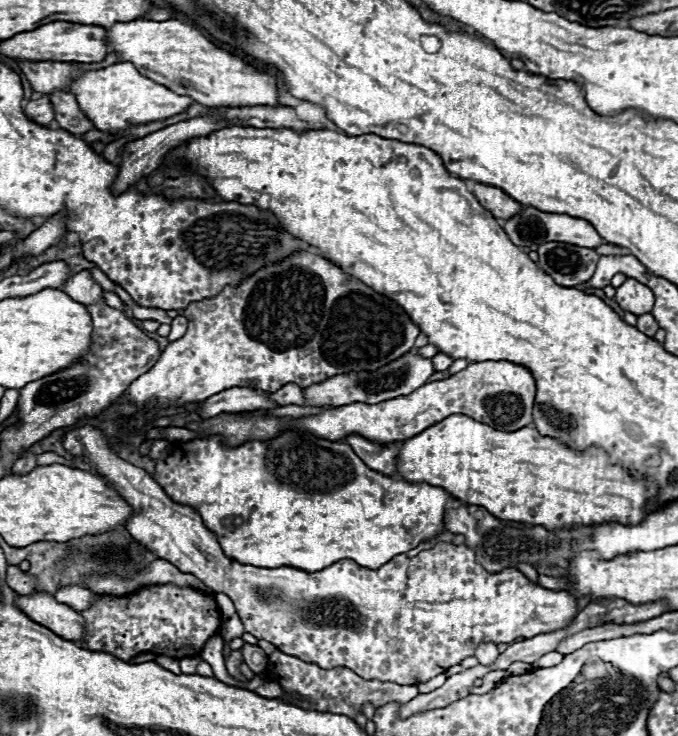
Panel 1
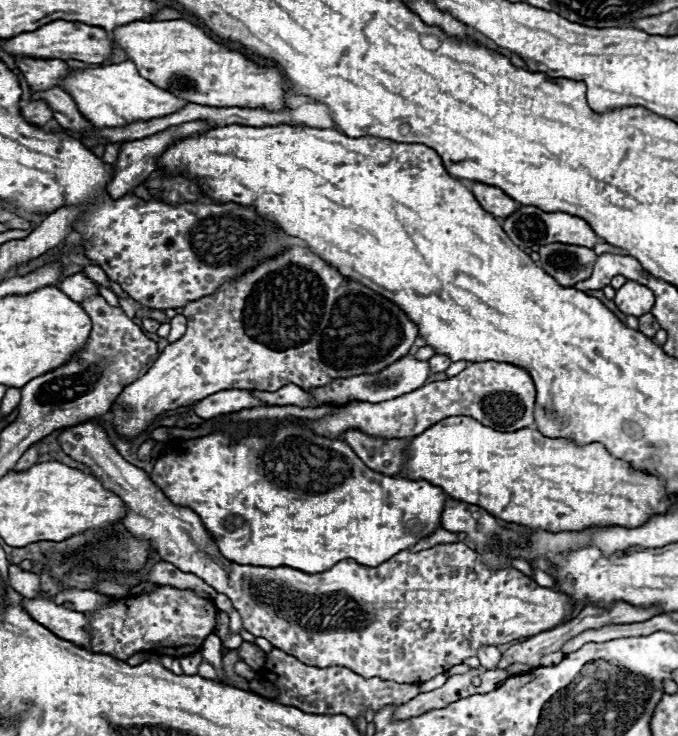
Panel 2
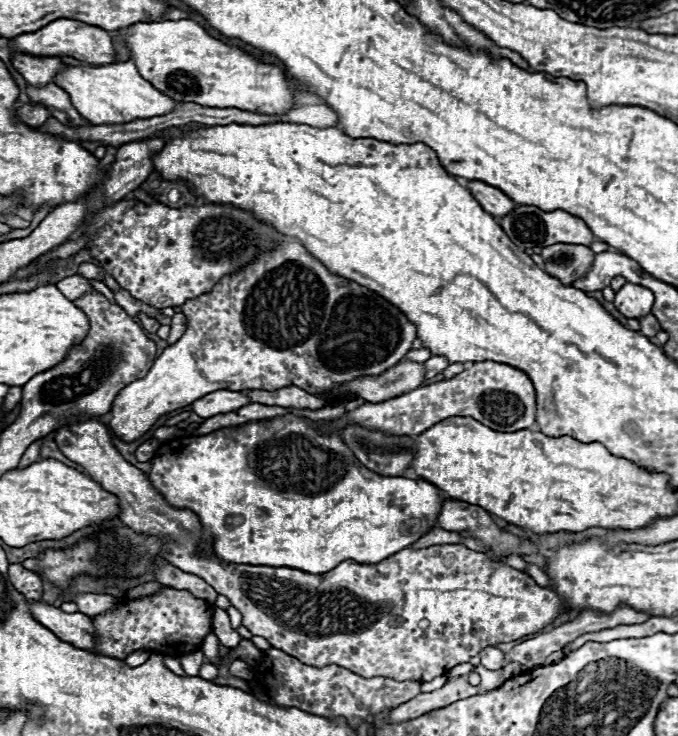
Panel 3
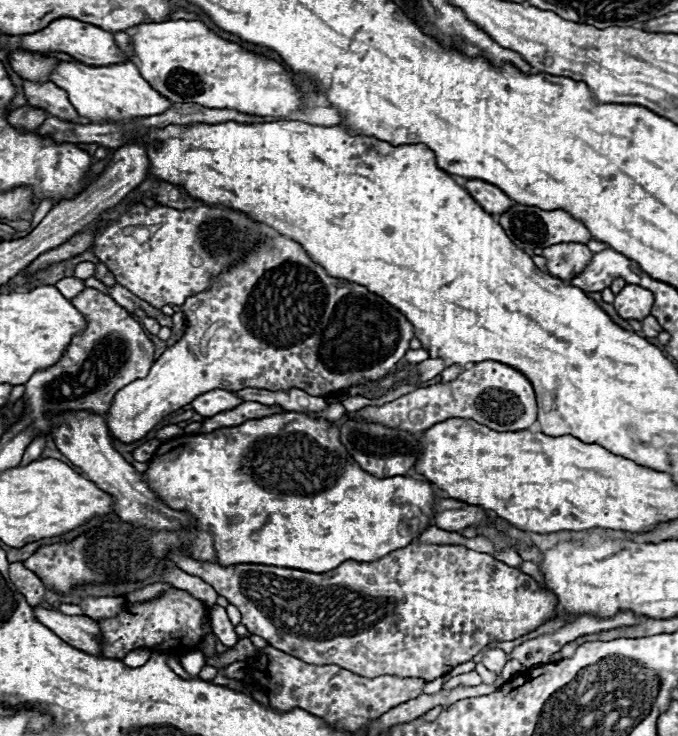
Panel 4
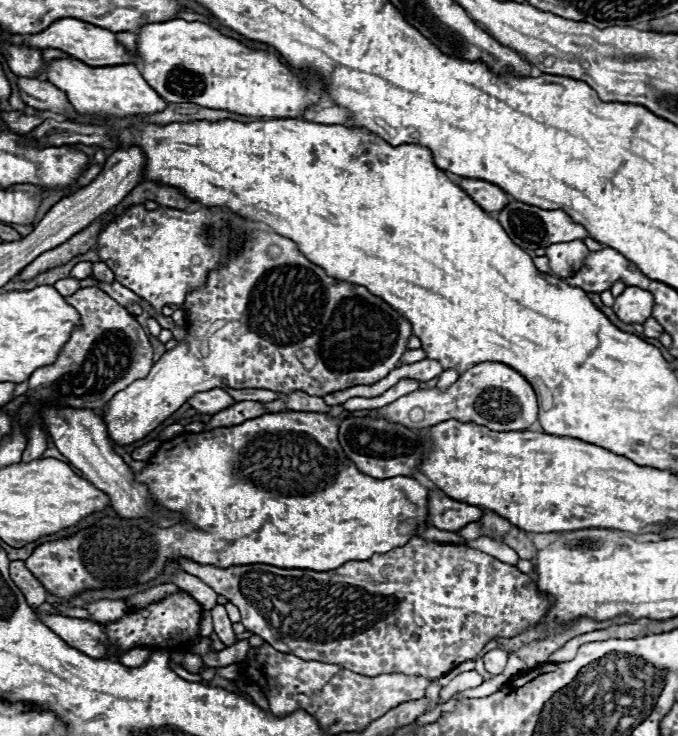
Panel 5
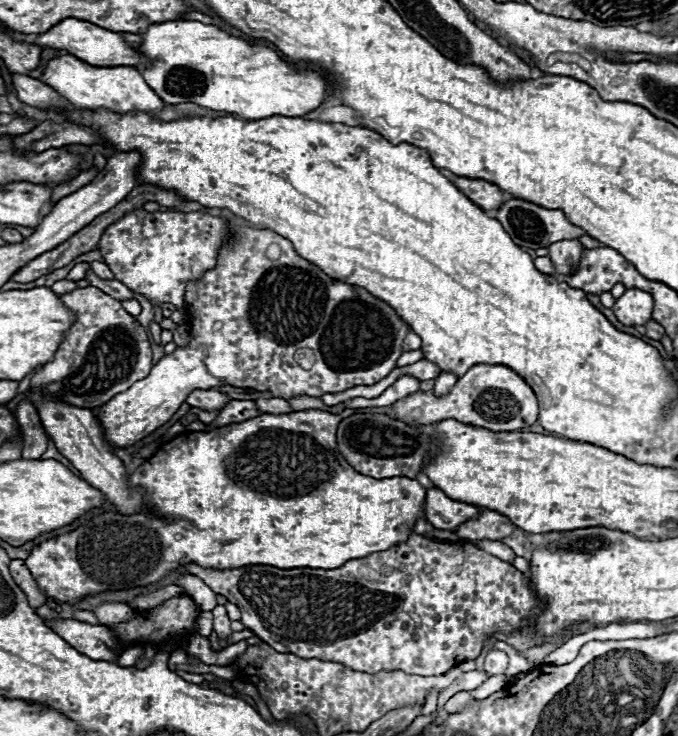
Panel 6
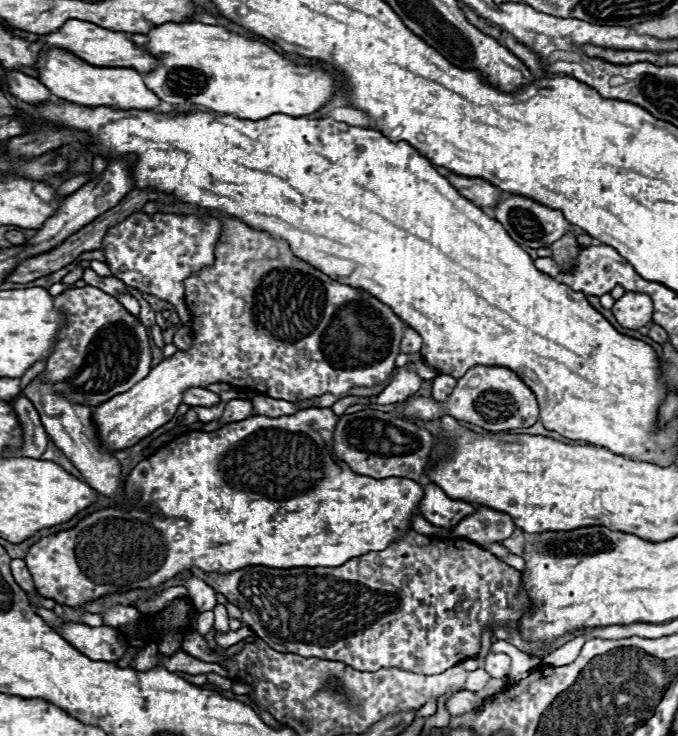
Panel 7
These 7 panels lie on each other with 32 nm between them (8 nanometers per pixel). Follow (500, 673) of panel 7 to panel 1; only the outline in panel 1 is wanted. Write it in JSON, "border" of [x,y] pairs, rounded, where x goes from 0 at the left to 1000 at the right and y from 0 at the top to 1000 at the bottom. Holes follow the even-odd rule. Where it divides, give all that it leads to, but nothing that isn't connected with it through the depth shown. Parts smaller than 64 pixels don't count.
{"border":[[[708,875],[708,878],[702,880],[702,889],[699,889],[699,891],[705,894],[708,902],[726,905],[726,902],[732,899],[732,894],[737,891],[737,886],[735,886],[732,875]]]}

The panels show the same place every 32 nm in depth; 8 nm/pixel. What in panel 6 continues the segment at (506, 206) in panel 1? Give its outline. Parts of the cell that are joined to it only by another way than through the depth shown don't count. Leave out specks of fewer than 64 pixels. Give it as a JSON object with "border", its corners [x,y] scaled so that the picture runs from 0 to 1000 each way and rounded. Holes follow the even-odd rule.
{"border":[[[670,239],[667,247],[673,250],[673,255],[681,264],[687,264],[699,277],[705,277],[714,285],[732,285],[746,272],[746,264],[737,255],[732,255],[729,250],[720,250],[717,245]]]}

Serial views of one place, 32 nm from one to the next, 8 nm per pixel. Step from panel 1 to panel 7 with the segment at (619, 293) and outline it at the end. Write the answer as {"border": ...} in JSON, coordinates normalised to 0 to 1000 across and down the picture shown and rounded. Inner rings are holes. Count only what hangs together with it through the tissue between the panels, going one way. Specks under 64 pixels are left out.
{"border":[[[923,397],[914,408],[909,408],[903,424],[917,446],[941,448],[962,435],[962,408],[956,399]]]}

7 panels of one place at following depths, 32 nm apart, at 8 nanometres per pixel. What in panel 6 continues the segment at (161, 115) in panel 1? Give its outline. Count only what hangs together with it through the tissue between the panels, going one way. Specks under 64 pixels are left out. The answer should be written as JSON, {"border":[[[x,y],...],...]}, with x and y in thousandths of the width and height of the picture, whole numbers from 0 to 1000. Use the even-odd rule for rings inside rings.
{"border":[[[83,73],[74,82],[59,84],[59,109],[94,130],[106,144],[121,149],[159,147],[165,152],[227,152],[242,144],[242,139],[212,114],[209,101],[195,90],[168,90],[147,92],[121,84],[106,73]]]}

